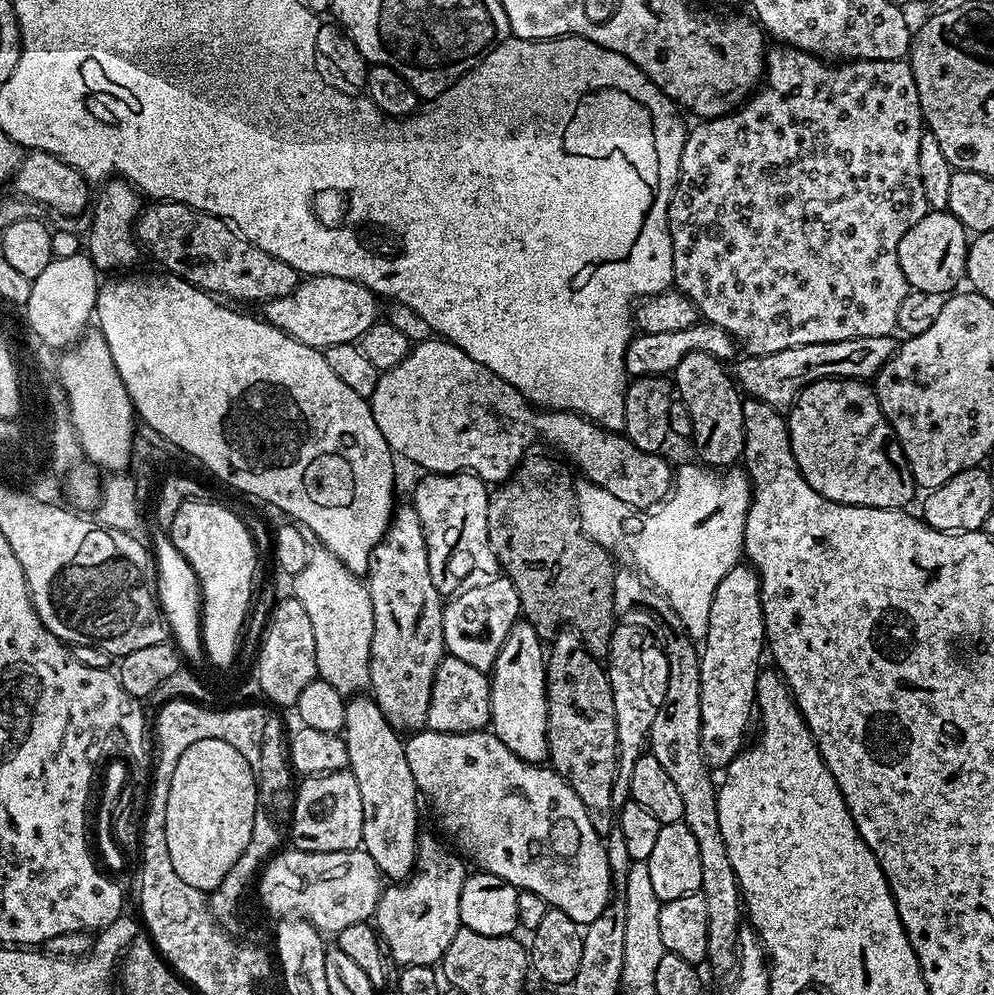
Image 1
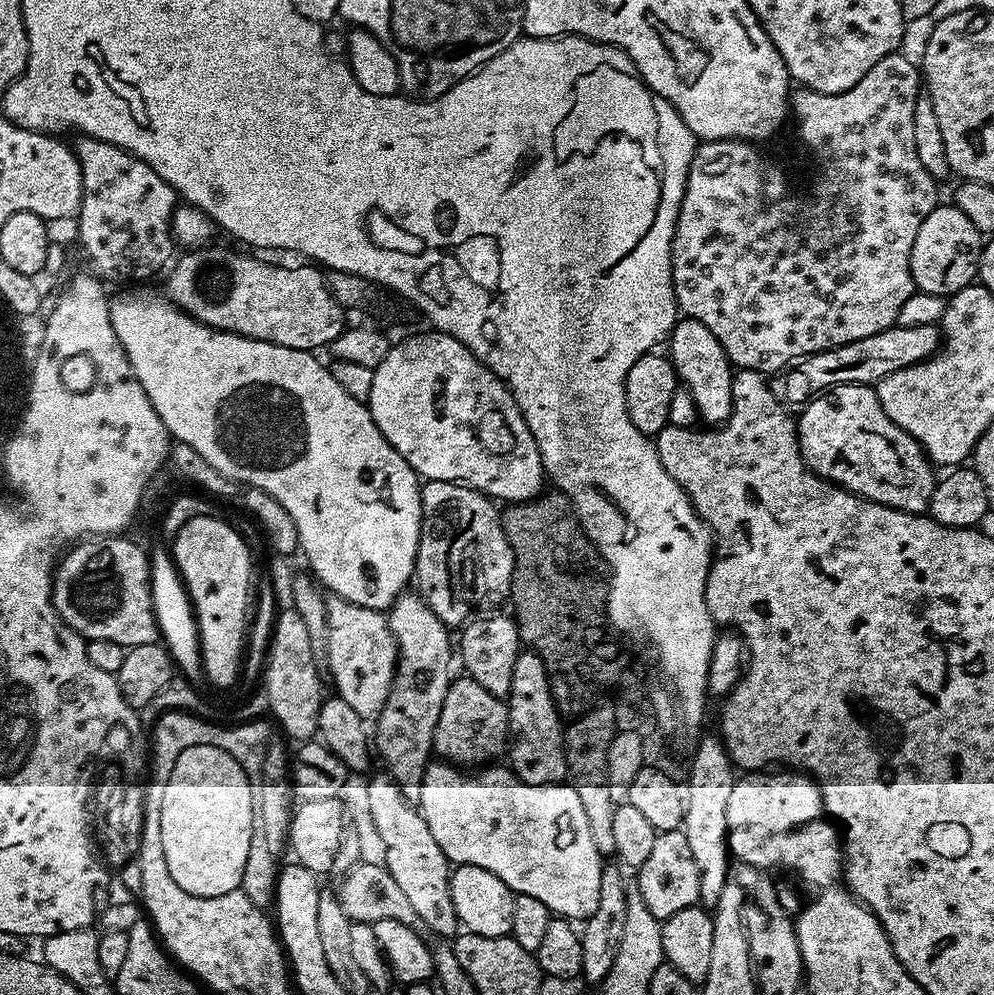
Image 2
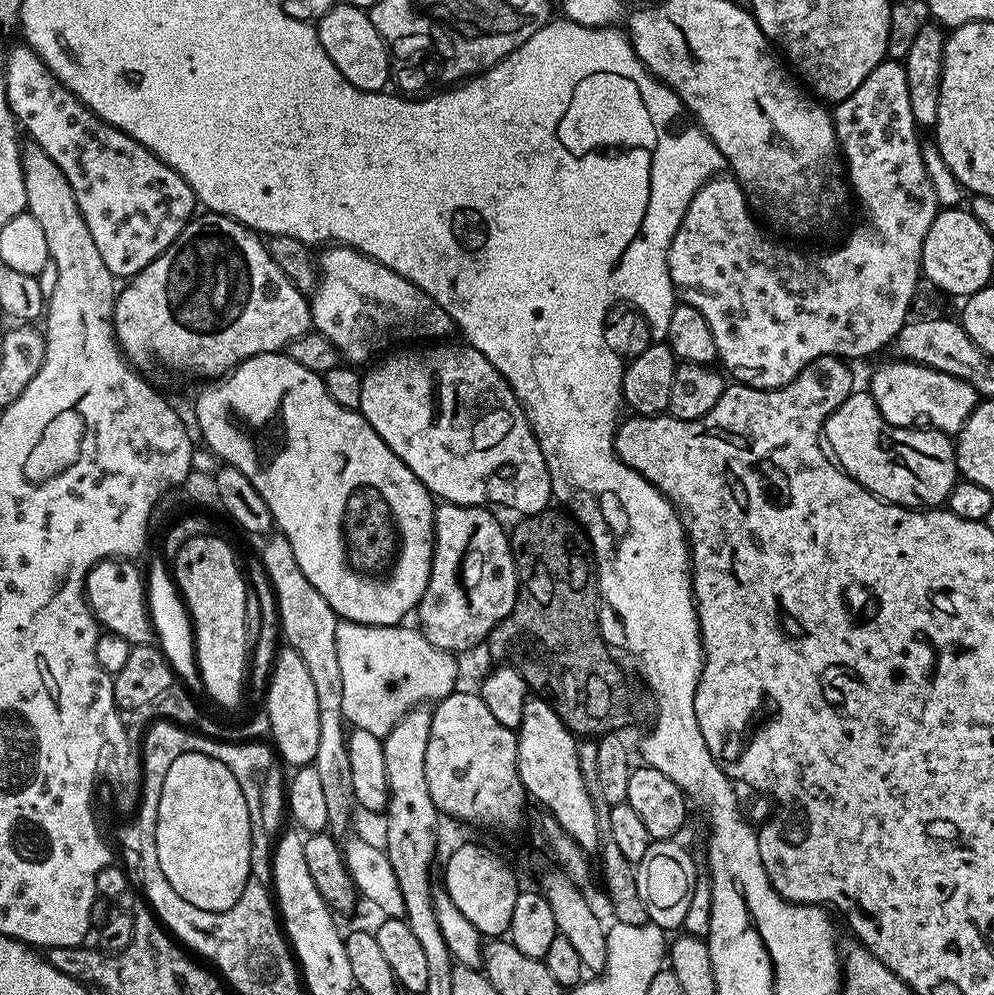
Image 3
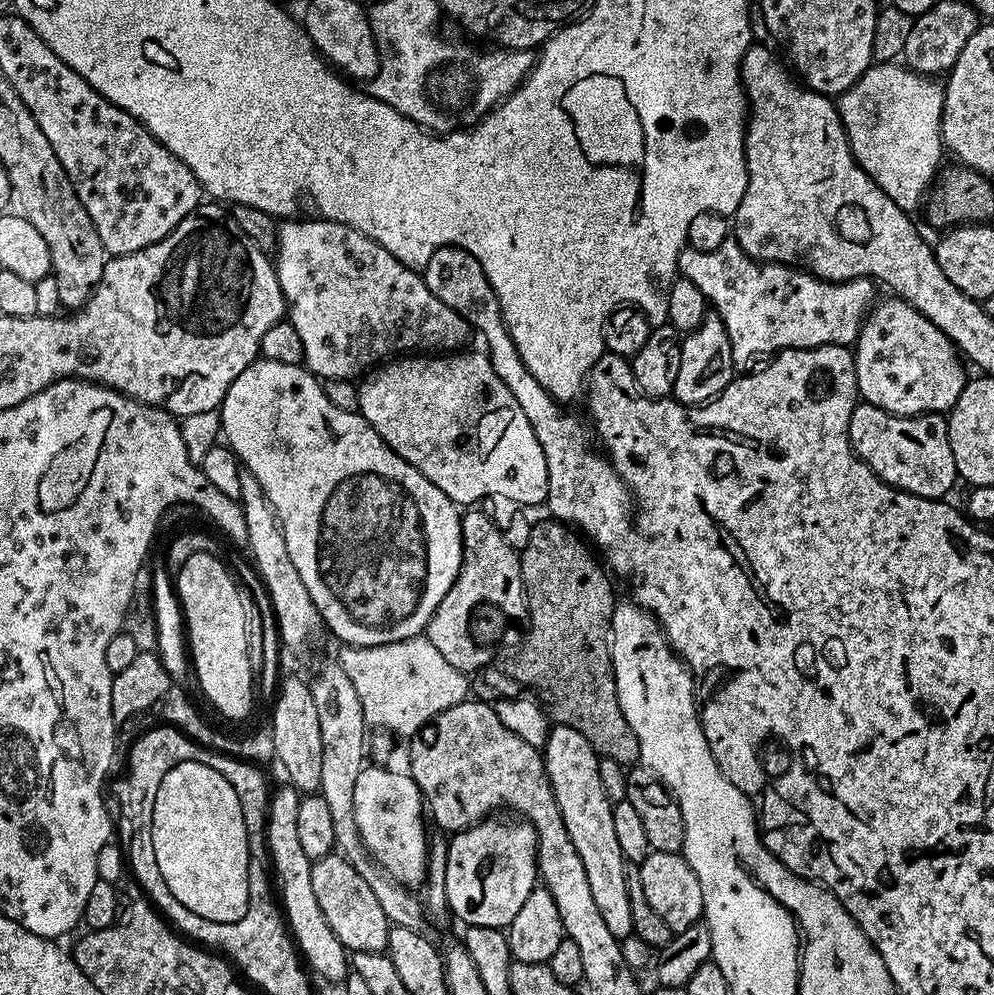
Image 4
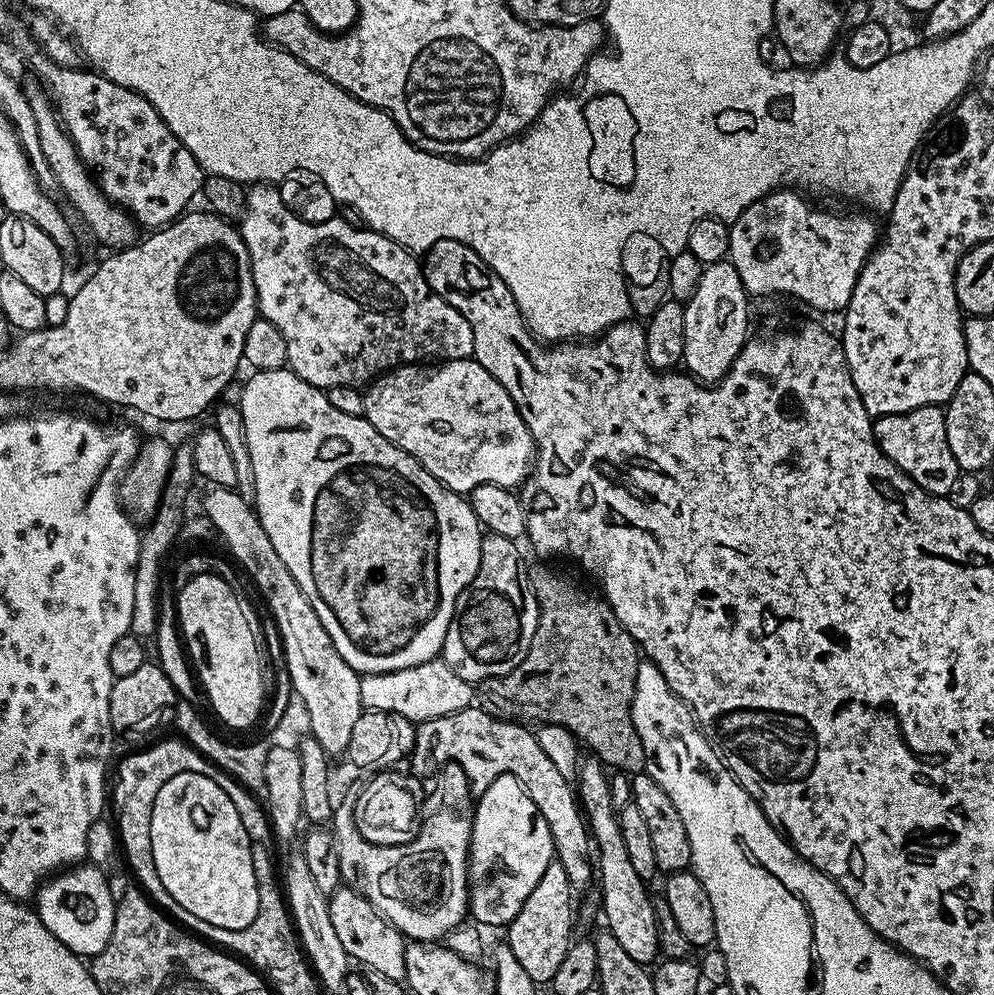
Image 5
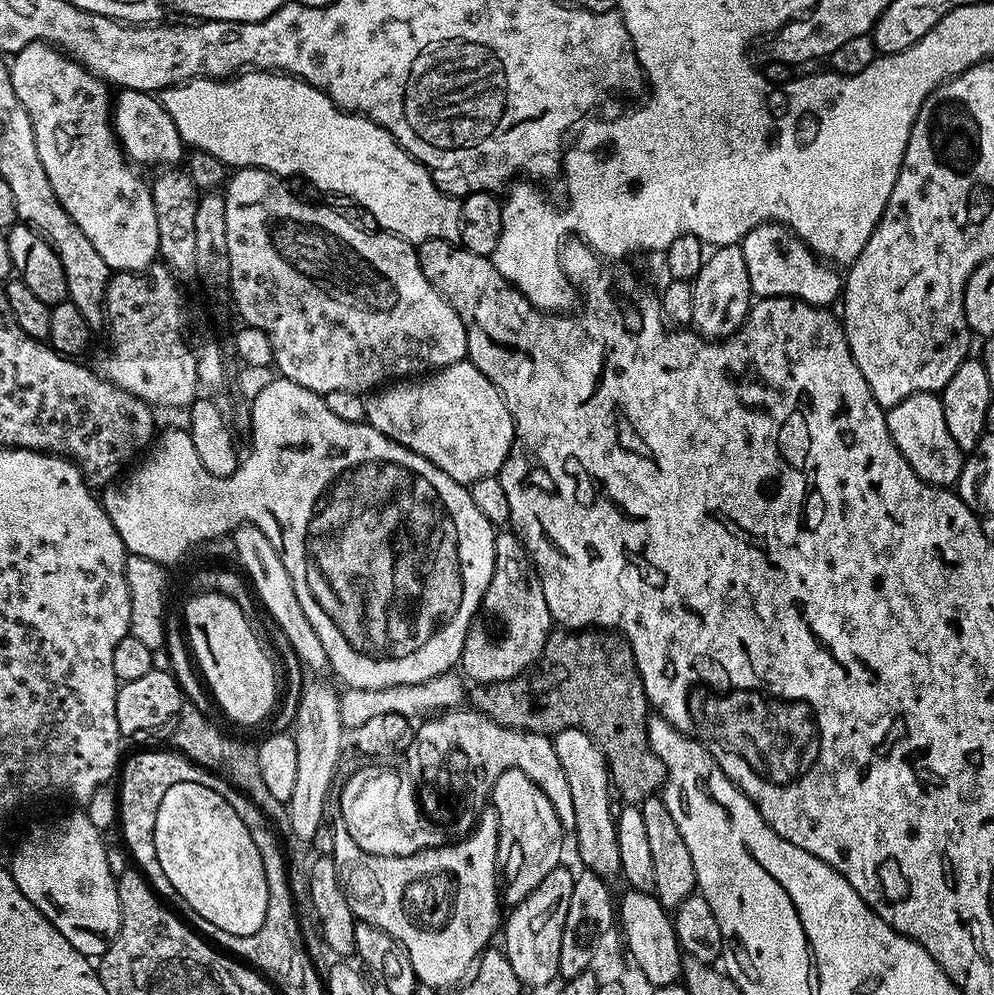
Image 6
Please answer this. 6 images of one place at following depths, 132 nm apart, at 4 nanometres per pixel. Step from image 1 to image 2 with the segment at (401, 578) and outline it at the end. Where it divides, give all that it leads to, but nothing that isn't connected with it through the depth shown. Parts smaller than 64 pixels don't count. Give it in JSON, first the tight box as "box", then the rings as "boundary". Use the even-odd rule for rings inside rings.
{"box":[374,594,454,790],"boundary":[[[402,594],[387,609],[388,625],[396,639],[396,673],[392,679],[390,692],[382,706],[380,715],[375,717],[374,748],[380,751],[384,759],[387,775],[405,790],[416,790],[420,787],[420,779],[424,770],[434,756],[432,743],[434,730],[438,726],[438,714],[442,714],[442,702],[446,702],[446,690],[450,683],[448,667],[454,664],[454,644],[448,641],[450,629],[430,610],[430,606],[418,594]]]}

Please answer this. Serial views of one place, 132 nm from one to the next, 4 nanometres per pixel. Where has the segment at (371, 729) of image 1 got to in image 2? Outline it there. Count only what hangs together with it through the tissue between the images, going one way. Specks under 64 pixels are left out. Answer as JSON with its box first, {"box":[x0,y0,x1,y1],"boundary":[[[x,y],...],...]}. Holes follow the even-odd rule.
{"box":[367,774,458,938],"boundary":[[[381,774],[377,780],[367,781],[370,796],[370,812],[378,828],[386,850],[384,867],[406,893],[411,908],[422,918],[425,929],[437,932],[440,938],[457,935],[458,921],[454,910],[454,898],[450,894],[450,861],[442,854],[434,834],[420,816],[419,807],[407,800],[405,789],[395,780]]]}

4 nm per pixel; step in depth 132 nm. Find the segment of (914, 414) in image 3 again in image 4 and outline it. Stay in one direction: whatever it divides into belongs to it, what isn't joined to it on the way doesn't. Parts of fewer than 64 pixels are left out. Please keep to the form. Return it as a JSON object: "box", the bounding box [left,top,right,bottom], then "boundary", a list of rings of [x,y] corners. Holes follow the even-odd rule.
{"box":[854,299,968,416],"boundary":[[[881,299],[869,311],[854,345],[859,397],[896,416],[951,411],[968,381],[960,365],[961,353],[930,318],[904,300],[891,299]]]}

